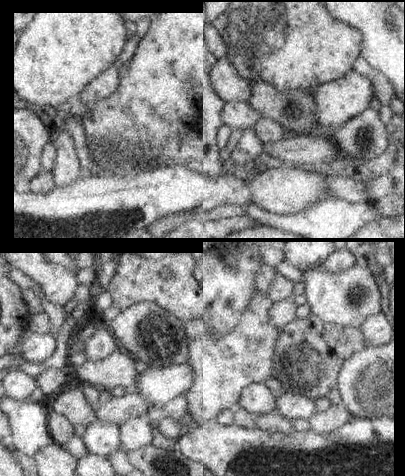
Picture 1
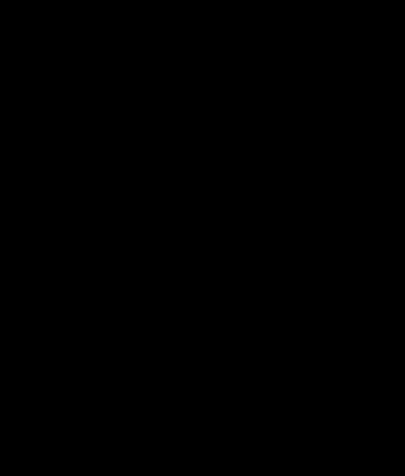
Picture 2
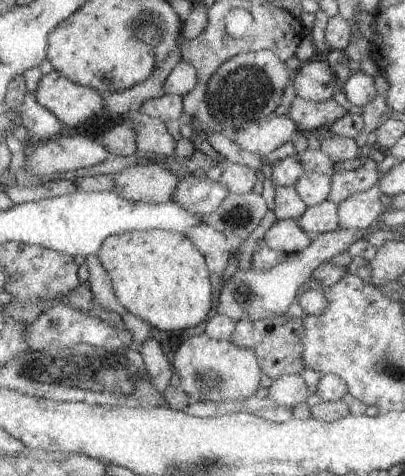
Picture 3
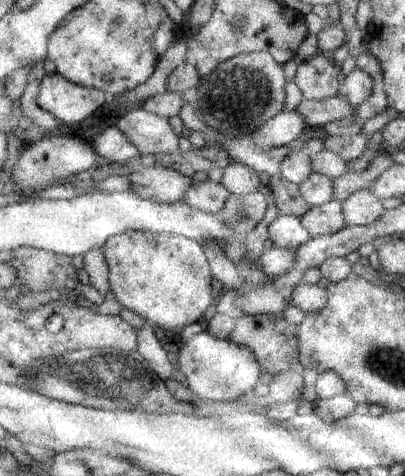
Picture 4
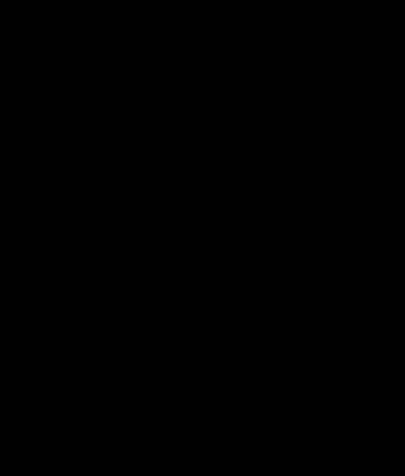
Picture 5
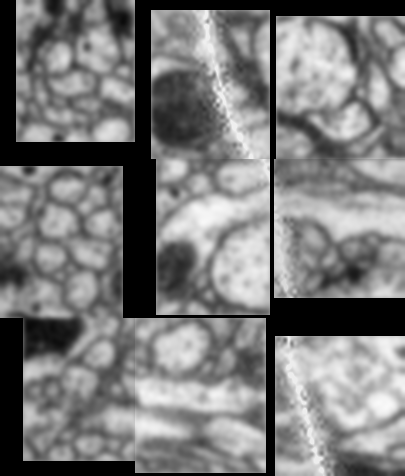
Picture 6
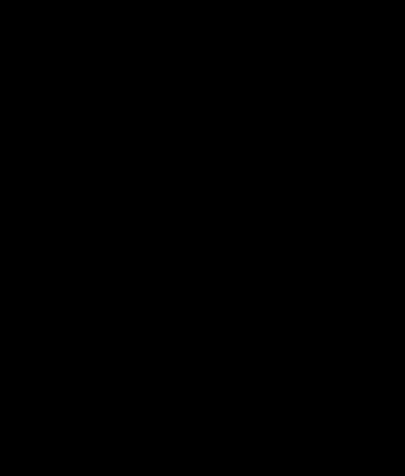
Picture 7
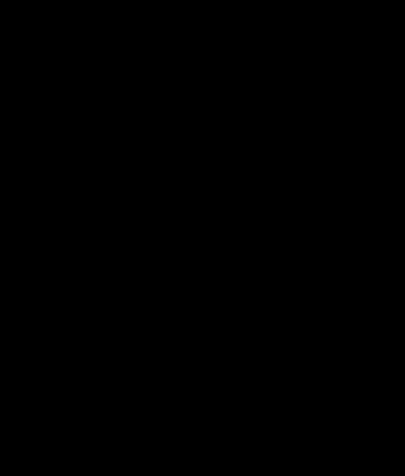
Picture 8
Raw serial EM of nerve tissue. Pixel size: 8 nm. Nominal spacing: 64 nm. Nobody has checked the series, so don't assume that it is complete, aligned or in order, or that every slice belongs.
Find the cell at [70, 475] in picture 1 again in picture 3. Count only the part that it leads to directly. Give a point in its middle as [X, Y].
[359, 212]

